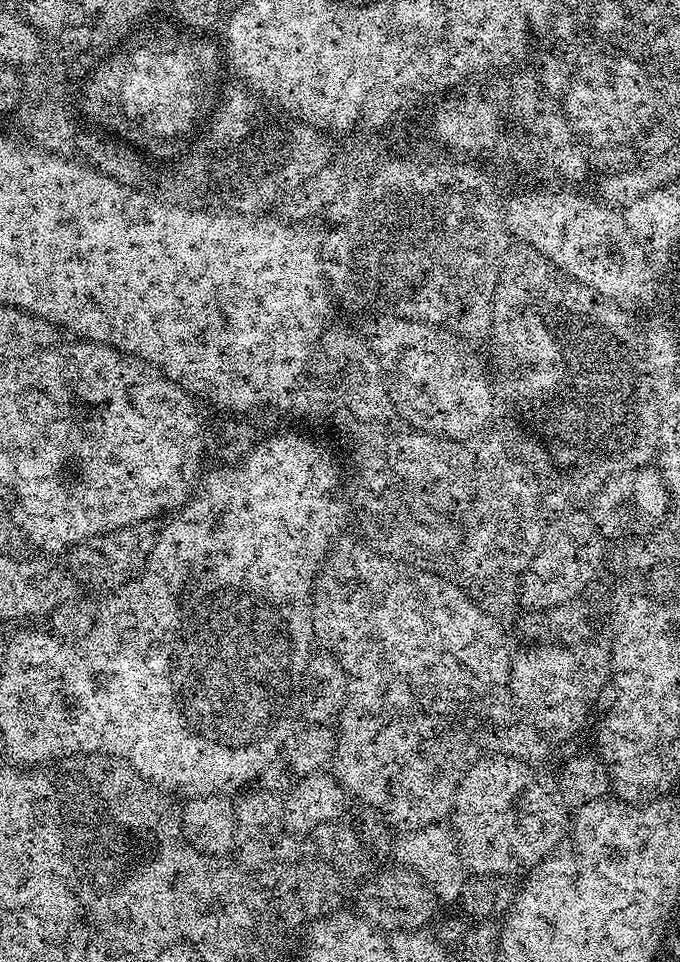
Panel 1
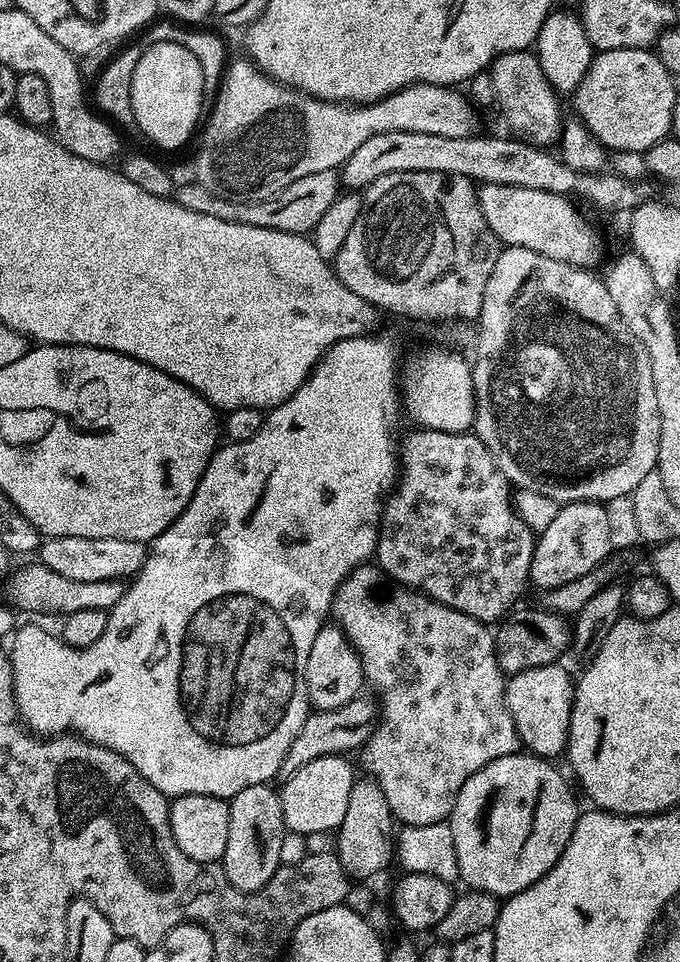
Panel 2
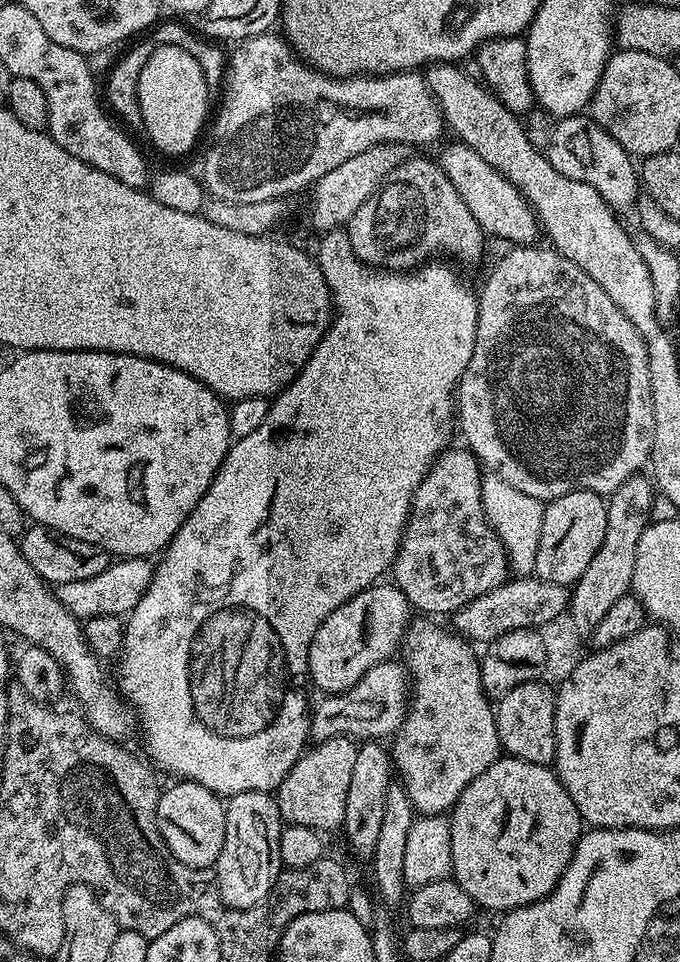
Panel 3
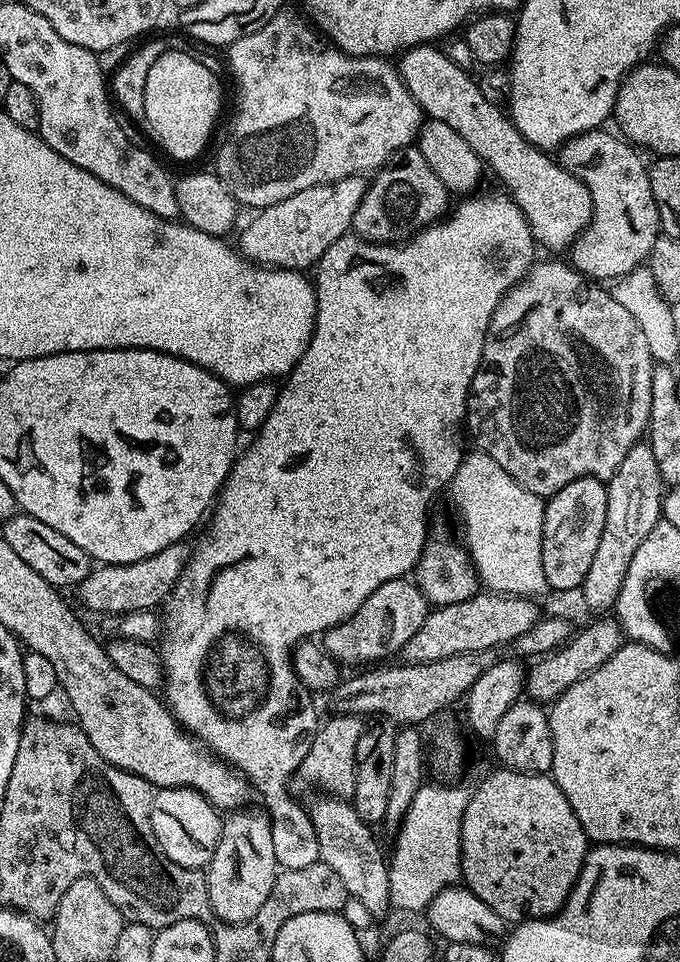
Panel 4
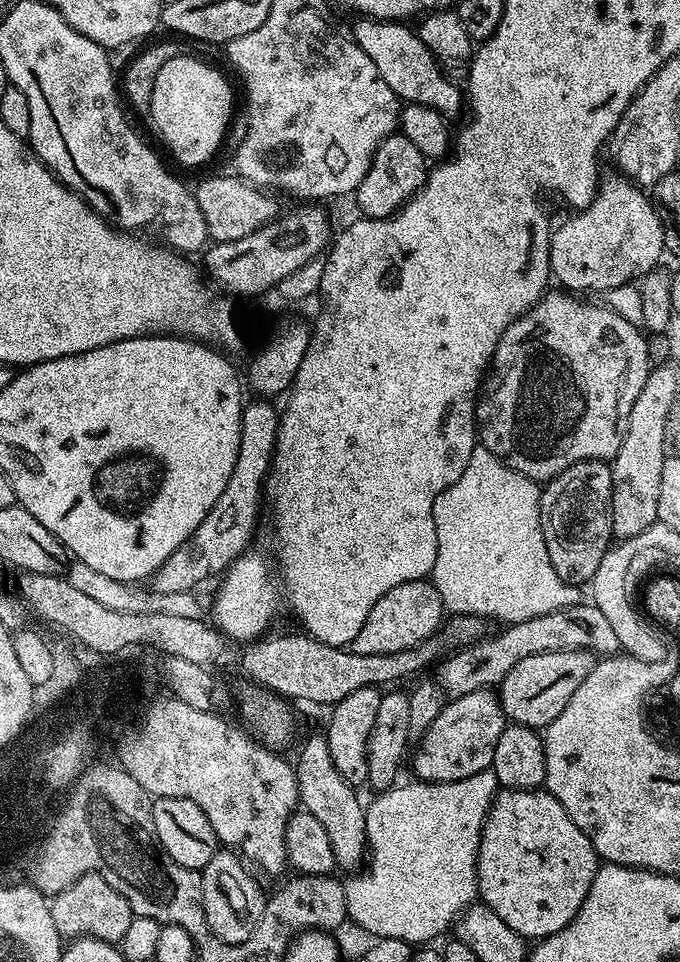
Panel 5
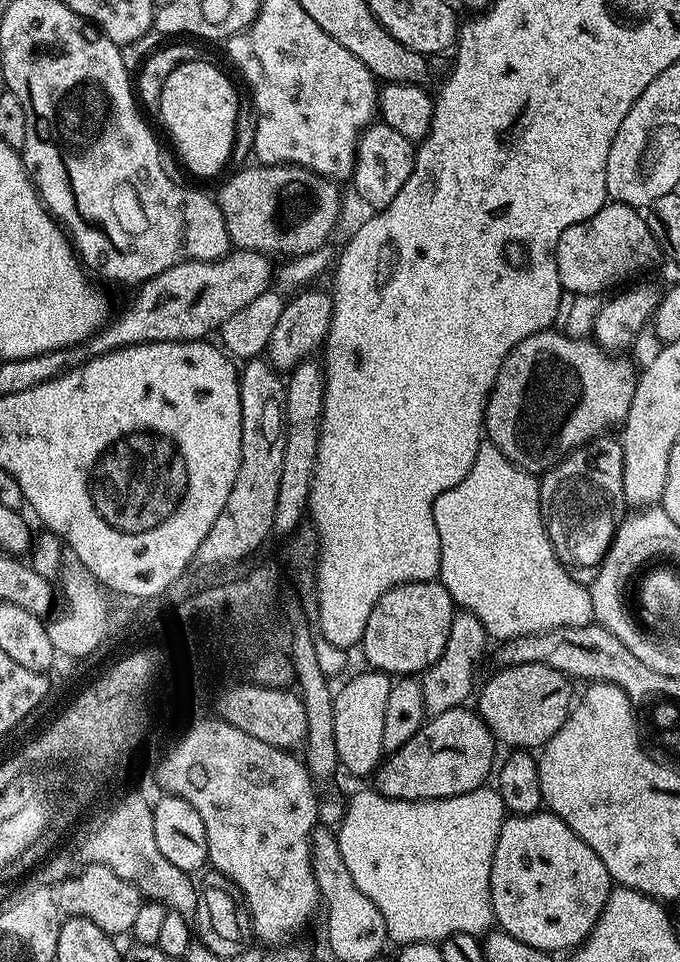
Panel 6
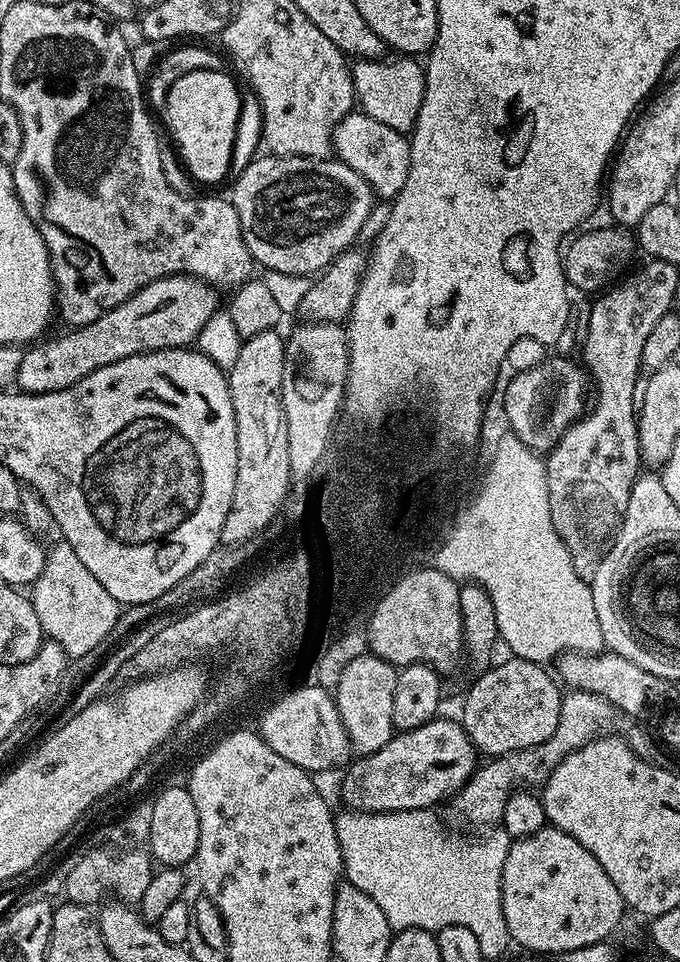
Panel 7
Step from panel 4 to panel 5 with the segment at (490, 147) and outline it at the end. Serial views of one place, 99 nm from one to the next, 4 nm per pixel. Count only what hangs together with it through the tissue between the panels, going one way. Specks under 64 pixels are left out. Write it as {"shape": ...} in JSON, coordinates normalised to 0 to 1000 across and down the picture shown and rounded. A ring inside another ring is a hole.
{"shape":[[[540,19],[525,20],[525,25],[515,32],[515,41],[544,59],[544,64],[556,69],[556,77],[579,94],[579,98],[594,108],[625,108],[638,114],[644,114],[654,123],[671,121],[685,108],[685,100],[676,91],[653,79],[649,68],[632,52],[618,42],[610,32],[600,30],[601,26],[594,23],[578,23],[575,21],[543,21]]]}

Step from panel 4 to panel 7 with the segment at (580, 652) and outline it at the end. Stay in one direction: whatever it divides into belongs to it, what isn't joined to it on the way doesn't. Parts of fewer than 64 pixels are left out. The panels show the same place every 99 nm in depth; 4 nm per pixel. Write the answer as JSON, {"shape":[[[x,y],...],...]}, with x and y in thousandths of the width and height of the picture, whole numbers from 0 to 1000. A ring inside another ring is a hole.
{"shape":[[[749,683],[747,686],[735,689],[735,687],[719,694],[716,698],[704,700],[697,706],[700,706],[694,713],[688,717],[688,721],[682,728],[682,736],[679,742],[676,742],[676,749],[682,758],[687,761],[687,765],[697,771],[701,781],[704,783],[715,783],[716,787],[728,788],[732,786],[741,786],[744,783],[756,783],[762,780],[778,779],[779,775],[788,775],[794,771],[800,771],[809,767],[810,763],[815,763],[815,759],[821,755],[821,746],[825,744],[825,716],[821,717],[819,713],[815,711],[810,703],[803,700],[804,695],[794,690],[782,689],[778,686],[768,685],[765,683]]]}

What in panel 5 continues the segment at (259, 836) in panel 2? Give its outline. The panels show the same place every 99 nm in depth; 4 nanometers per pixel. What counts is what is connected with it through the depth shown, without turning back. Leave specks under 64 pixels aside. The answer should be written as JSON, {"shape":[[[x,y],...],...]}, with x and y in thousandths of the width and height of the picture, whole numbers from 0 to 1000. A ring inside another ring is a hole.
{"shape":[[[319,884],[315,892],[297,904],[300,926],[300,955],[306,966],[326,979],[354,981],[368,975],[374,963],[388,953],[391,927],[369,911],[366,899],[346,885]]]}

